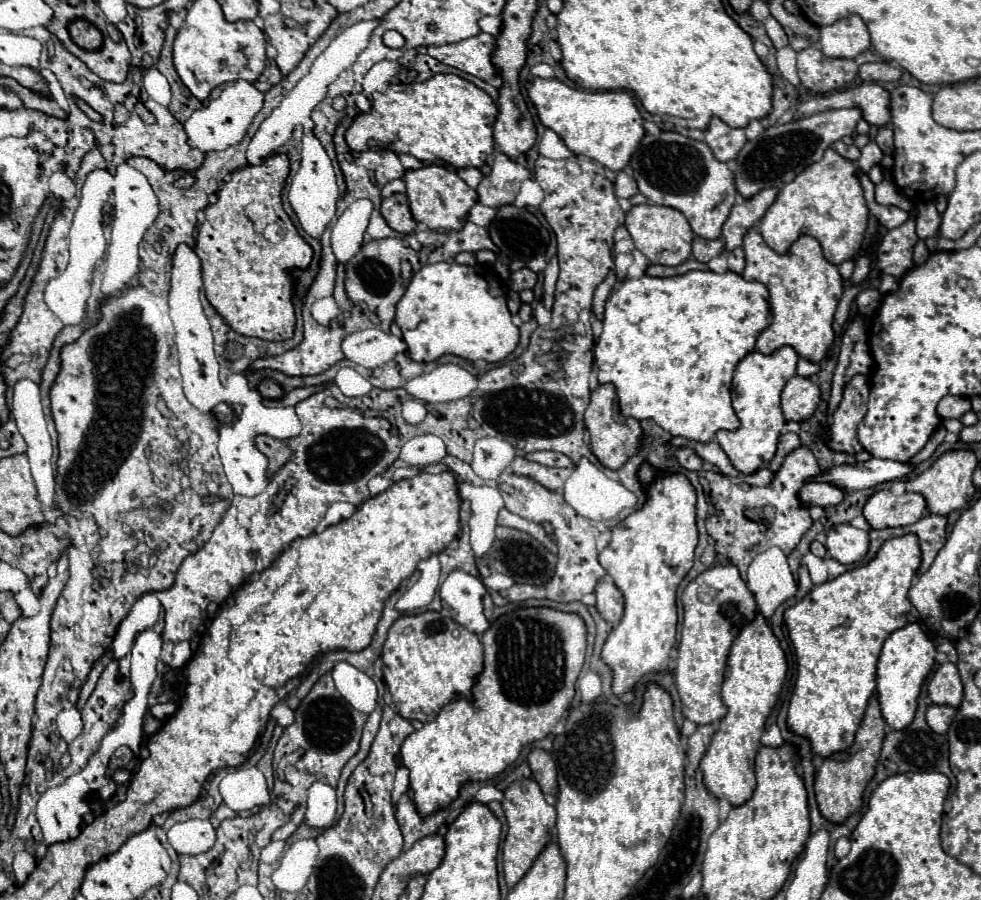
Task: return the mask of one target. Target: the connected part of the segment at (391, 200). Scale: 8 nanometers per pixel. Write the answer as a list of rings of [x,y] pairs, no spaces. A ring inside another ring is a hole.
[[[392,194],[382,200],[382,216],[388,222],[390,228],[394,228],[400,234],[410,234],[416,228],[416,222],[408,208],[406,194]]]

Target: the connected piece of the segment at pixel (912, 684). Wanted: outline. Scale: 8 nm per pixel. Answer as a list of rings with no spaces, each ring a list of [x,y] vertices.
[[[908,624],[892,632],[884,642],[884,648],[876,664],[876,696],[880,702],[884,722],[892,730],[904,730],[908,728],[908,724],[912,724],[918,706],[918,694],[934,666],[934,656],[936,646],[918,624]]]

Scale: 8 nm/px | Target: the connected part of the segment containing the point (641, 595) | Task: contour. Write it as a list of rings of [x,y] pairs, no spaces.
[[[650,464],[640,468],[640,480],[646,484],[648,500],[646,504],[632,512],[622,526],[612,530],[612,540],[604,552],[600,552],[600,564],[612,576],[616,588],[624,596],[624,616],[618,626],[612,628],[608,640],[602,648],[602,660],[612,670],[612,692],[620,702],[634,702],[634,686],[646,674],[668,672],[670,650],[676,642],[676,624],[678,624],[678,608],[676,608],[676,590],[688,570],[692,568],[694,548],[698,542],[696,530],[696,492],[690,480],[684,474],[670,474],[654,480],[656,470]]]

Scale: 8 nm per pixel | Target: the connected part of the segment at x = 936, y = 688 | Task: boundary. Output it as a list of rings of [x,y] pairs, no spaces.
[[[952,662],[942,664],[934,672],[934,676],[928,684],[928,696],[934,704],[948,704],[954,708],[960,706],[960,702],[964,698],[964,684],[960,680],[956,664],[952,664]]]

